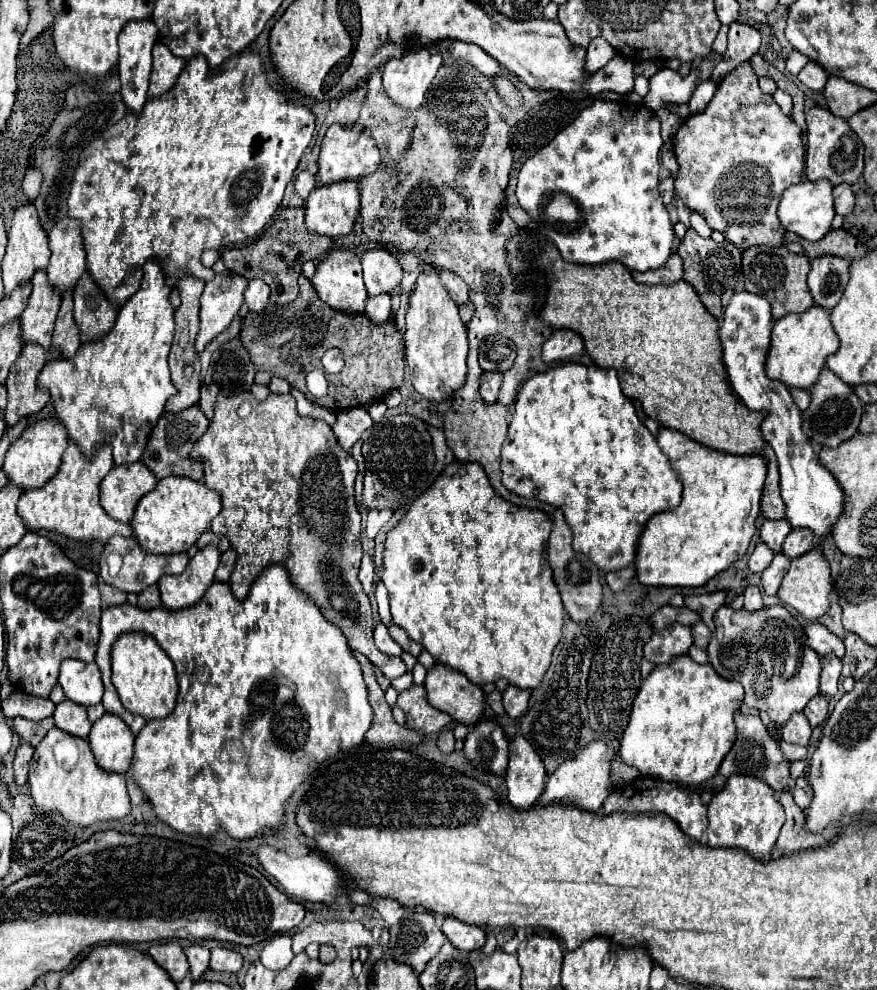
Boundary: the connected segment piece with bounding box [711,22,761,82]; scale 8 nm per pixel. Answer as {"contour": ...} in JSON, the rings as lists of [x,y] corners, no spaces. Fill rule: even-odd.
{"contour":[[[733,22],[729,28],[729,46],[727,52],[723,54],[721,62],[715,66],[711,80],[721,82],[735,66],[741,62],[747,62],[753,54],[757,54],[761,46],[761,34],[757,28]]]}

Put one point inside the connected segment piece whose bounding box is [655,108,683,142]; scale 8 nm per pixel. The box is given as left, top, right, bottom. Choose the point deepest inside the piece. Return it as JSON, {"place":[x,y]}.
{"place":[670,122]}

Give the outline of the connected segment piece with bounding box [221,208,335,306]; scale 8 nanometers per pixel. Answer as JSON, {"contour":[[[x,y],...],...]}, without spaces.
{"contour":[[[285,208],[279,212],[275,222],[255,244],[245,246],[245,248],[225,250],[221,254],[221,260],[229,270],[245,276],[247,280],[259,278],[267,282],[271,288],[271,302],[283,306],[283,304],[291,304],[299,294],[297,280],[301,276],[301,266],[309,260],[323,258],[333,248],[335,248],[335,242],[331,238],[327,240],[325,236],[315,236],[307,232],[303,208]]]}

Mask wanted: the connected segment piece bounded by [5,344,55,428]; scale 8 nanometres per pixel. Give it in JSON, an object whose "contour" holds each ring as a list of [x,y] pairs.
{"contour":[[[27,344],[15,360],[7,378],[7,428],[13,428],[21,418],[29,418],[47,406],[49,394],[37,388],[39,372],[47,360],[55,360],[55,350],[43,350],[39,344]]]}

